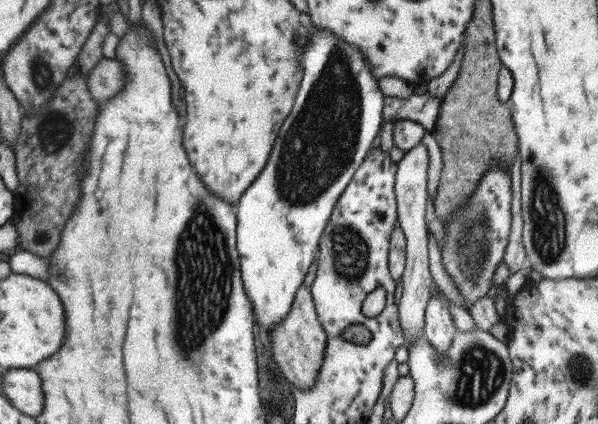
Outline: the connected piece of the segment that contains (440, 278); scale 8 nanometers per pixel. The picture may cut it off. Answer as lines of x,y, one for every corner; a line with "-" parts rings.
429,230
427,232
427,269
432,282
437,284
438,292
441,292
449,302
467,310
457,287
441,266
440,248
437,246
435,238

